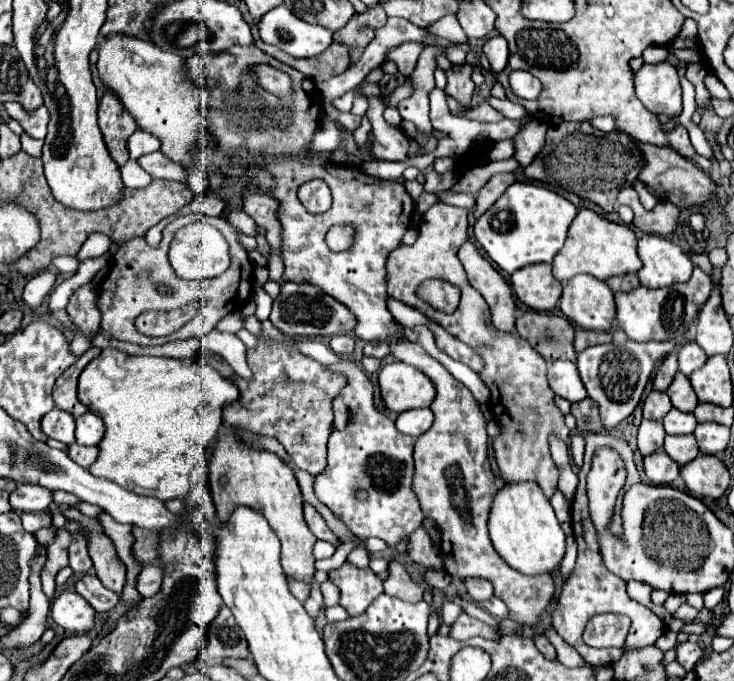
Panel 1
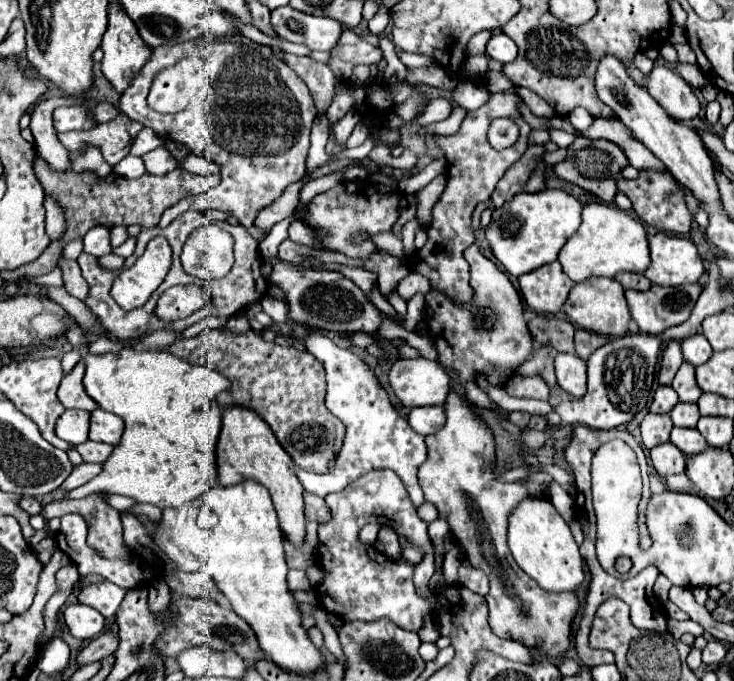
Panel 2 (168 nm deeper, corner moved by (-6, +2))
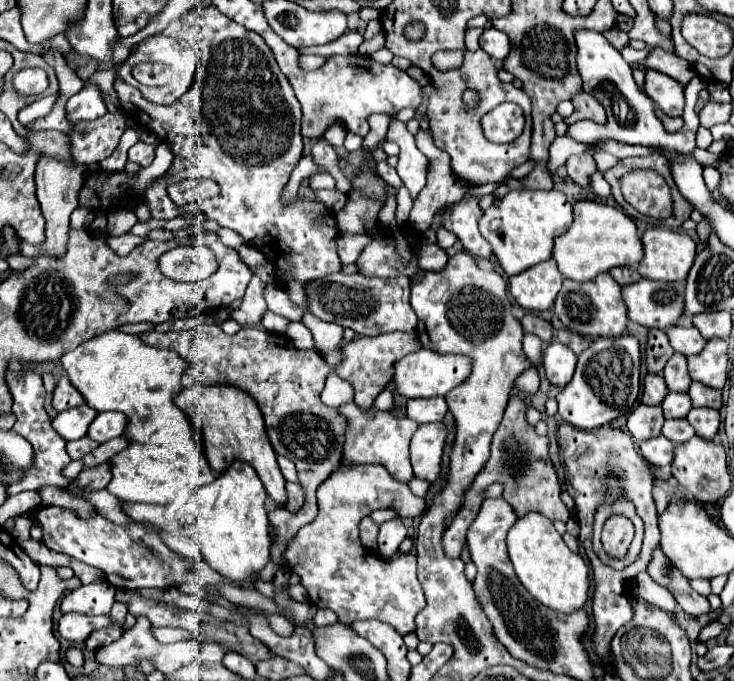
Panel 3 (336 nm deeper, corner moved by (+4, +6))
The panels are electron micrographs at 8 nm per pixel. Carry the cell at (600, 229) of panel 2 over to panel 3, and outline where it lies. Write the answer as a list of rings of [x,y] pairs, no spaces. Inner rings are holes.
[[[577,201],[573,205],[575,221],[567,233],[555,239],[553,259],[563,277],[573,281],[589,281],[597,273],[605,273],[613,267],[635,267],[643,257],[643,247],[637,237],[637,227],[617,207],[609,207],[593,201]]]

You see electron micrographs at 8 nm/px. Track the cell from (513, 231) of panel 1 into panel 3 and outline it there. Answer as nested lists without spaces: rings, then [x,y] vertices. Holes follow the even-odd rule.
[[[513,191],[495,201],[481,217],[481,235],[489,241],[493,255],[507,275],[517,275],[551,257],[553,239],[565,233],[573,223],[571,203],[561,191]]]

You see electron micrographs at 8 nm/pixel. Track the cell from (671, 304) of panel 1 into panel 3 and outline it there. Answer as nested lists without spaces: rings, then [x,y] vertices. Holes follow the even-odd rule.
[[[641,279],[639,283],[621,287],[623,301],[627,305],[627,317],[633,323],[639,323],[647,329],[665,329],[669,325],[675,325],[677,319],[683,313],[683,299],[685,299],[685,283],[663,283],[663,281],[649,281]]]

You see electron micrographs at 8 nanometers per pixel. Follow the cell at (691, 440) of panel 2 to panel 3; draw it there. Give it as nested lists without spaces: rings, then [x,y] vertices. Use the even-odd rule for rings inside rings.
[[[667,419],[663,425],[663,435],[675,445],[679,445],[679,443],[689,441],[695,435],[695,431],[687,419]]]

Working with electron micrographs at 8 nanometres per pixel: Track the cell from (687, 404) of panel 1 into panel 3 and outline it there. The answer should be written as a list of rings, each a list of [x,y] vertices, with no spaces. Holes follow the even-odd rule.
[[[675,353],[667,361],[665,371],[663,371],[663,377],[665,377],[665,383],[667,383],[667,389],[669,391],[687,393],[689,391],[689,385],[691,385],[691,379],[687,375],[687,359],[685,359],[685,355]]]

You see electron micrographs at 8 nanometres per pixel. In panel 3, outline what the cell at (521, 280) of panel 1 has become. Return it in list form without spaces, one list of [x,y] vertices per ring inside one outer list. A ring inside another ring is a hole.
[[[553,259],[525,269],[509,277],[509,291],[513,299],[527,311],[547,311],[563,283],[563,275]]]

